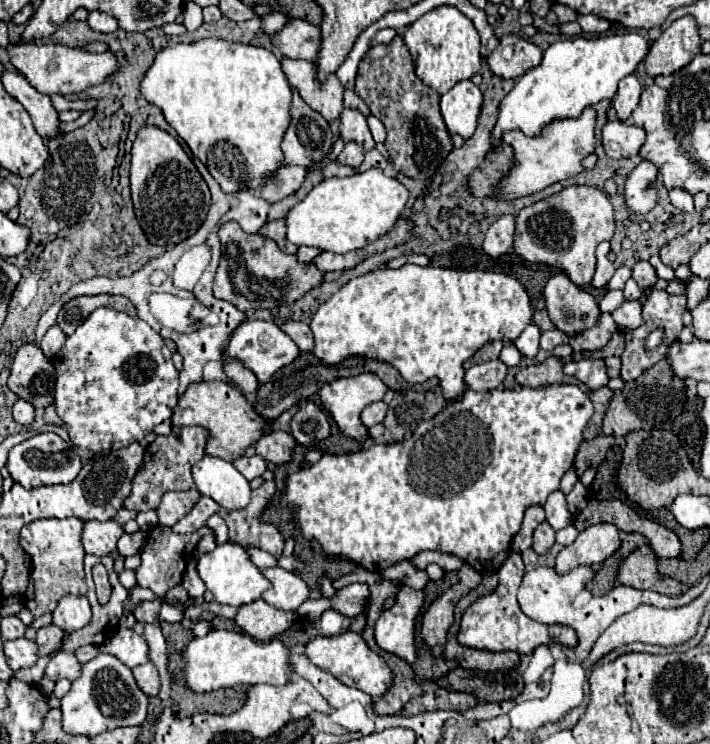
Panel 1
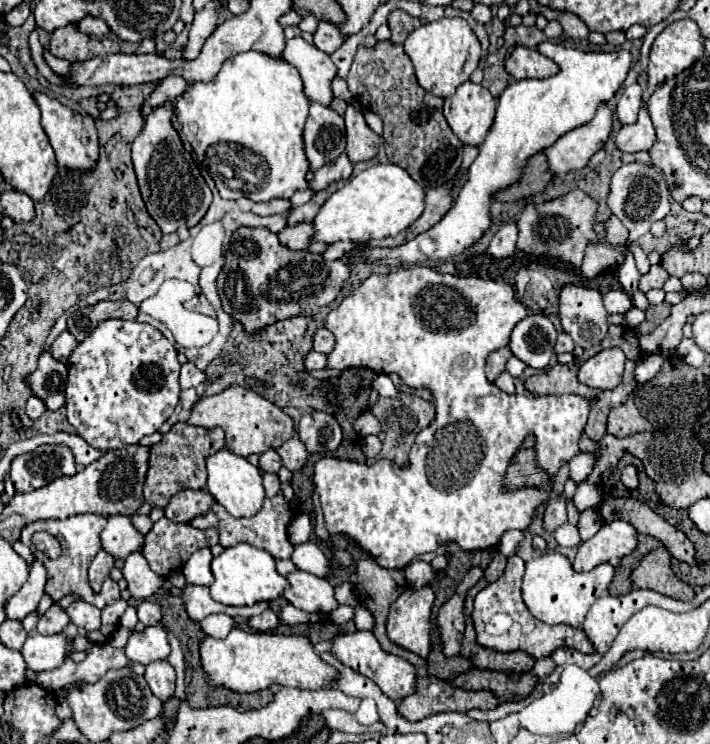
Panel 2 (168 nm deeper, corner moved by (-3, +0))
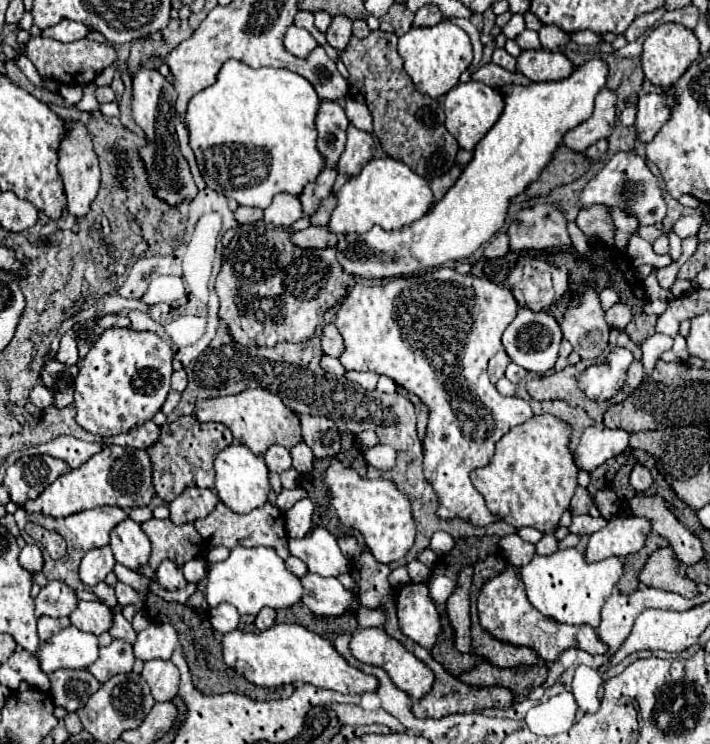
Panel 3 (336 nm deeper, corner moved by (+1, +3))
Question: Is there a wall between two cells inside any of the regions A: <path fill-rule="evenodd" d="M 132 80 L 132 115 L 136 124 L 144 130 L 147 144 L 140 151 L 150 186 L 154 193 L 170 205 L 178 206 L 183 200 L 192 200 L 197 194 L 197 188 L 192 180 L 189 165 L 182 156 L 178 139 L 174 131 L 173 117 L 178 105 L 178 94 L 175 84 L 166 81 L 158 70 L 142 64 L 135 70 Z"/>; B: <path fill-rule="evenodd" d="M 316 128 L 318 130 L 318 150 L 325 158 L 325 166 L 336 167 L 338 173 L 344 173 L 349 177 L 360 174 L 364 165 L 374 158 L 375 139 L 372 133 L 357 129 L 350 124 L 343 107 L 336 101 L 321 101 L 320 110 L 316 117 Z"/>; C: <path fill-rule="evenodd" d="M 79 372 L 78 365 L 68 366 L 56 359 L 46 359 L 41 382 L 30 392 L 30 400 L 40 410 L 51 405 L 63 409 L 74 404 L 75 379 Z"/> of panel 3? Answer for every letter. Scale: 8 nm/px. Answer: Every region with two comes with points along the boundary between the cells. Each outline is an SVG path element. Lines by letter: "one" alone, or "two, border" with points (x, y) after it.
A: one
B: two, border (349, 123), (345, 131), (346, 139), (343, 150), (336, 161), (337, 167)
C: two, border (40, 382), (52, 393), (54, 404)

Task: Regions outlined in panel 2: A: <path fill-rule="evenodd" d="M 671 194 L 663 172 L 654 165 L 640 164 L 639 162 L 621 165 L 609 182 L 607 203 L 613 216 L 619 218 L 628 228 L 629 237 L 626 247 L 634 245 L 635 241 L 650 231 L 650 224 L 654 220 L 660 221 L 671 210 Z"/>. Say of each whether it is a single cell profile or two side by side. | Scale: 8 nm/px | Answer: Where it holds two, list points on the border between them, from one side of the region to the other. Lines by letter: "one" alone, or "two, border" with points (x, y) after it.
A: one

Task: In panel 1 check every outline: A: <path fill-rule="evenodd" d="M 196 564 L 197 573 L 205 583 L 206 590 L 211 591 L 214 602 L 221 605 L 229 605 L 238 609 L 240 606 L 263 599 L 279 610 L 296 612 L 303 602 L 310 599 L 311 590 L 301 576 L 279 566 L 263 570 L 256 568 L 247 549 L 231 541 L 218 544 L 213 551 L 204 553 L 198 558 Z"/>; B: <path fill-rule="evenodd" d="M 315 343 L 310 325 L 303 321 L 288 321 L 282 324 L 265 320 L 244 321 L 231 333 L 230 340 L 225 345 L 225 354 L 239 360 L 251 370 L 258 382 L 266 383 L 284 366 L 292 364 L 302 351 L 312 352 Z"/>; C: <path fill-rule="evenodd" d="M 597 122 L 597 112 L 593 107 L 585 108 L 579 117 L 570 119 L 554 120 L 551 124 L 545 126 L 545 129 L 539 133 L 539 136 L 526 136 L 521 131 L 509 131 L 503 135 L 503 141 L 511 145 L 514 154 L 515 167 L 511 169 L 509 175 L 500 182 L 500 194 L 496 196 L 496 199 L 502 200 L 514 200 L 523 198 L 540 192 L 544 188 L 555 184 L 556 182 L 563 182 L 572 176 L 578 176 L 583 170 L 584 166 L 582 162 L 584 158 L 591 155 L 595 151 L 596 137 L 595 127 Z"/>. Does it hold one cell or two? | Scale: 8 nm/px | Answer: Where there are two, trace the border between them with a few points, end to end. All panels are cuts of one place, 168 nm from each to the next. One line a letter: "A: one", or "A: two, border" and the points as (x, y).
A: two, border (262, 570), (262, 575), (271, 585), (261, 595), (262, 598)
B: two, border (280, 324), (279, 326), (301, 351)
C: one

